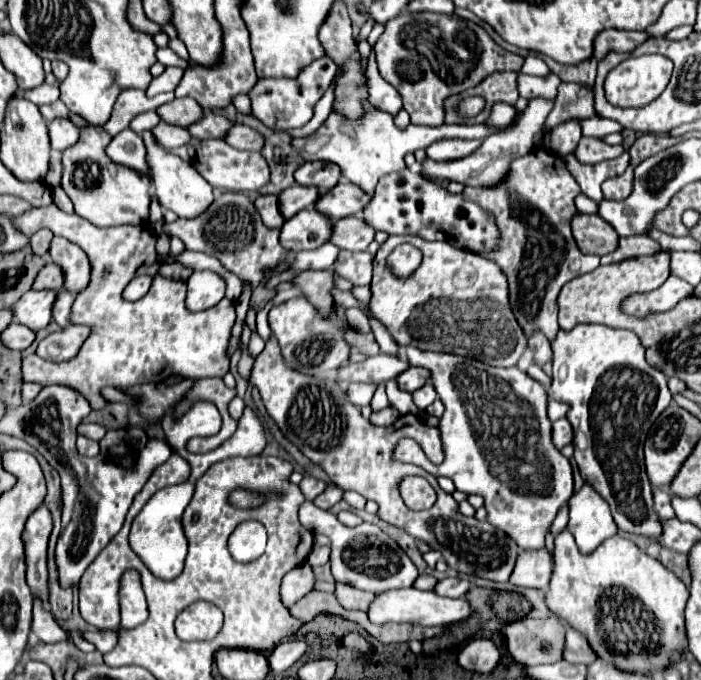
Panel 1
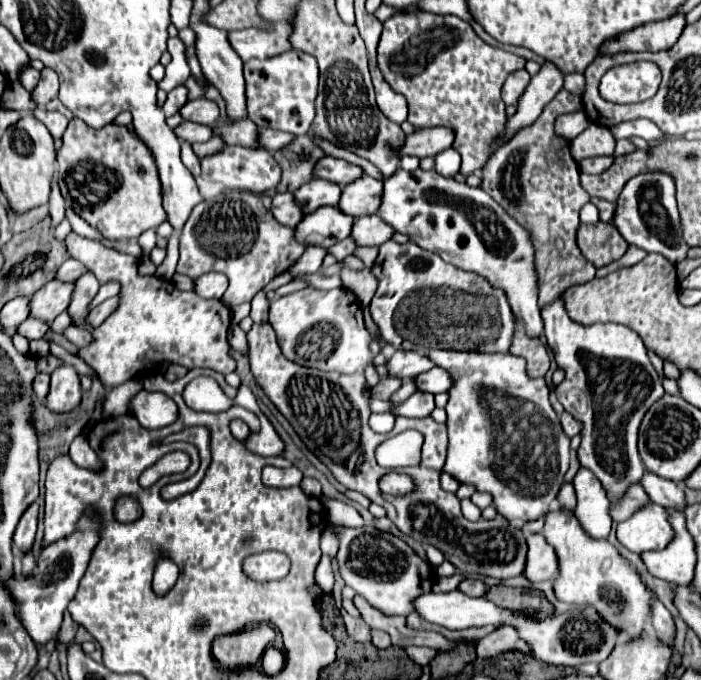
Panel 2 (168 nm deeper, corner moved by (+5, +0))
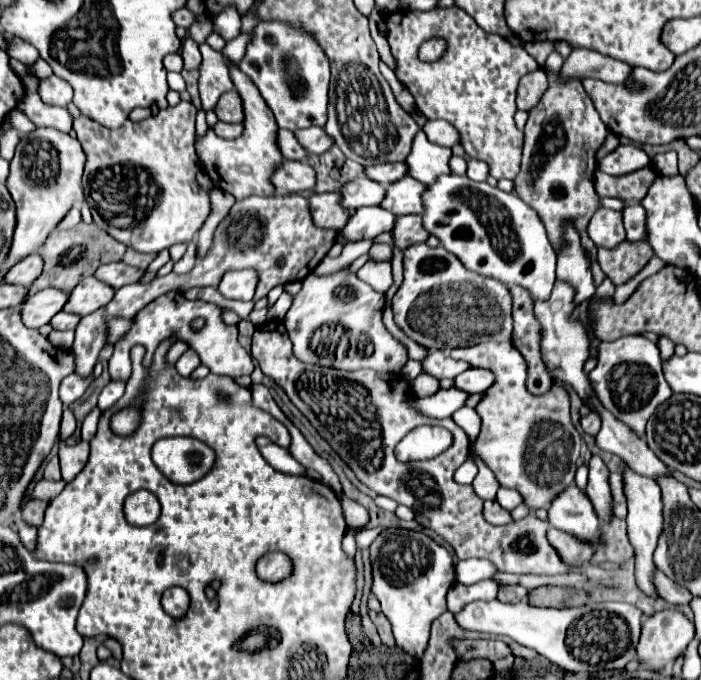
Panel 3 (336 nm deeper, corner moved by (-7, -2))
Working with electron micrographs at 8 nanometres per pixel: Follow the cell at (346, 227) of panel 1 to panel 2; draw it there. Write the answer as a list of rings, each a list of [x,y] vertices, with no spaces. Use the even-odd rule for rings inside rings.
[[[376,214],[374,216],[360,216],[356,224],[352,224],[352,240],[356,246],[380,246],[390,240],[394,230],[384,224]]]

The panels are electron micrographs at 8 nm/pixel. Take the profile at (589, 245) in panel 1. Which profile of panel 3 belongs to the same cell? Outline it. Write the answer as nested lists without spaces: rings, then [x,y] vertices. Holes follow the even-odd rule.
[[[622,242],[614,250],[598,248],[598,264],[602,272],[616,284],[628,282],[628,278],[636,276],[648,260],[654,256],[652,246],[648,242]]]

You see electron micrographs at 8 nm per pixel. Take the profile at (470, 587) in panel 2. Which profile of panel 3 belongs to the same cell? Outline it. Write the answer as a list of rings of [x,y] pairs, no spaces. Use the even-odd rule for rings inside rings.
[[[502,586],[498,600],[508,602],[508,604],[516,604],[516,602],[526,600],[526,596],[528,596],[528,588],[524,588],[524,586]]]

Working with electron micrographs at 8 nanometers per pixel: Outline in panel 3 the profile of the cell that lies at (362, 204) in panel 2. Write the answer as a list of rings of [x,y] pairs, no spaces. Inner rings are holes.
[[[406,176],[406,178],[394,182],[392,186],[388,186],[388,196],[380,206],[394,212],[396,216],[421,215],[424,204],[422,204],[420,194],[424,194],[424,190],[426,190],[426,184],[416,182],[414,178]]]

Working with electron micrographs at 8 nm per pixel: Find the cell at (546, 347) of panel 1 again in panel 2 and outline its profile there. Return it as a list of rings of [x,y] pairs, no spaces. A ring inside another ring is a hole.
[[[398,168],[392,176],[384,178],[384,192],[382,192],[382,202],[376,212],[388,226],[392,226],[396,232],[406,234],[412,242],[416,242],[420,248],[436,252],[444,262],[454,264],[456,268],[476,272],[484,276],[490,284],[496,288],[504,288],[508,302],[512,306],[512,312],[516,316],[516,322],[528,336],[540,336],[544,332],[544,324],[540,318],[540,308],[536,304],[538,298],[538,288],[536,288],[536,272],[534,272],[534,262],[532,262],[532,244],[528,238],[528,232],[512,220],[482,188],[470,188],[466,184],[460,184],[452,178],[444,178],[434,170],[414,170],[406,172]]]

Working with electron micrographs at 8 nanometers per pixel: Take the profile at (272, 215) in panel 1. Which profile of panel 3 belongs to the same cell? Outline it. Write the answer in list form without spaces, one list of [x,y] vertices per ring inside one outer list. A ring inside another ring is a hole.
[[[314,194],[310,196],[310,210],[314,216],[316,226],[320,228],[336,228],[340,230],[344,222],[350,218],[350,210],[342,206],[342,194]]]

